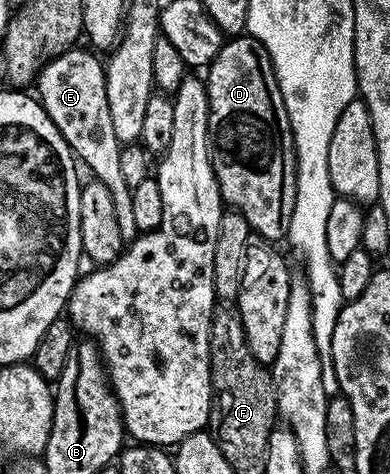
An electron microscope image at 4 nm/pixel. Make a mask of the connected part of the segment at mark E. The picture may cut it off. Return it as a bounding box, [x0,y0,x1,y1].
[36,48,139,243]

